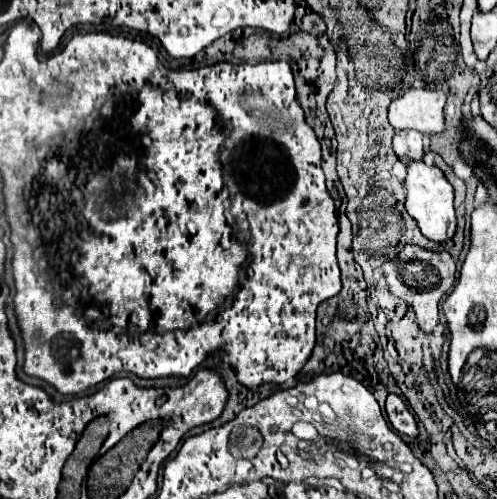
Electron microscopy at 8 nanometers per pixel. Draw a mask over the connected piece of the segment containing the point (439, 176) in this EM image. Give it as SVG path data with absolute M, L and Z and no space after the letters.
M410 162L406 176L406 210L418 222L420 232L436 242L444 244L456 234L456 214L454 214L454 192L450 182L444 178L440 168L430 168L424 162Z

